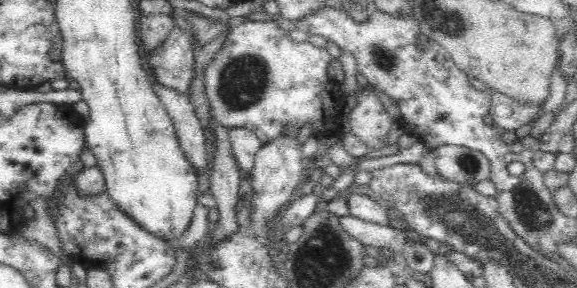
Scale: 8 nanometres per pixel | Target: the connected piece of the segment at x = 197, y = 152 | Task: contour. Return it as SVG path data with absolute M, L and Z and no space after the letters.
M151 80L149 84L173 121L181 150L198 173L202 173L202 168L206 165L205 132L195 115L193 105L183 95L159 85L155 80Z

